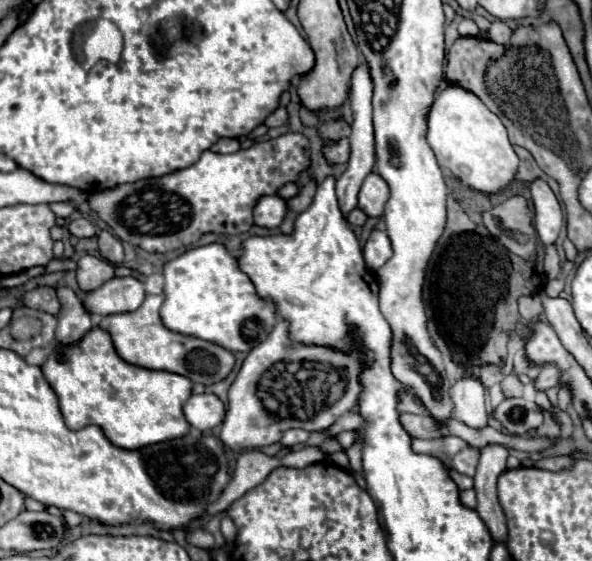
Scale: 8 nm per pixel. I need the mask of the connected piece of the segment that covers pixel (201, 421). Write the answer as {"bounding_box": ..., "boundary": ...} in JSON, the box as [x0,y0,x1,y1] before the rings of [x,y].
{"bounding_box":[183,393,225,431],"boundary":[[[213,393],[191,395],[187,399],[183,411],[185,411],[185,417],[191,423],[191,427],[201,429],[201,431],[217,427],[225,417],[225,405]]]}

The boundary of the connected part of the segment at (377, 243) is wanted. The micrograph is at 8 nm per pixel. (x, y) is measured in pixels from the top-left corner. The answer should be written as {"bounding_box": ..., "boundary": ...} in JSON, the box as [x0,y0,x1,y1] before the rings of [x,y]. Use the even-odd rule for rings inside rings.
{"bounding_box":[363,229,391,269],"boundary":[[[373,229],[363,247],[365,265],[371,269],[379,269],[389,257],[391,257],[391,241],[387,239],[387,233]]]}

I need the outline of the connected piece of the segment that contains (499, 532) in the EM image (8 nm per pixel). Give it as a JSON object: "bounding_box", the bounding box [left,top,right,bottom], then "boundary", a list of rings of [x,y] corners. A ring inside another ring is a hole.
{"bounding_box":[473,445,509,541],"boundary":[[[501,445],[483,447],[481,449],[481,459],[479,459],[479,465],[477,465],[477,475],[473,477],[473,481],[475,481],[475,493],[477,493],[477,513],[485,521],[485,525],[489,527],[491,537],[495,541],[507,541],[505,515],[503,515],[503,509],[501,509],[499,501],[497,501],[497,477],[507,471],[507,467],[505,467],[507,455],[509,455],[509,451],[505,447],[501,447]]]}

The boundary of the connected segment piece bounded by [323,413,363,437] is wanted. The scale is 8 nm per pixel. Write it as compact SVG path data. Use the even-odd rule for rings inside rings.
M345 413L345 415L341 415L331 427L323 429L323 433L327 433L329 437L335 437L337 433L341 433L341 431L349 431L349 429L355 429L357 425L363 425L363 419L357 417L355 413Z

